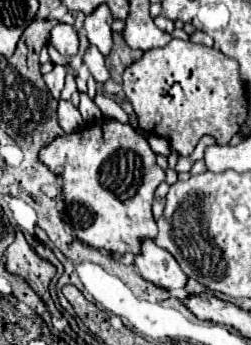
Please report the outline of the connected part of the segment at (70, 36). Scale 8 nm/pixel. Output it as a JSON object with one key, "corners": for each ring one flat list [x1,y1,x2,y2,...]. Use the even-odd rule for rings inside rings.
{"corners":[[55,25,49,35,49,43,63,55,63,57,73,57,79,47,77,31,71,25]]}

